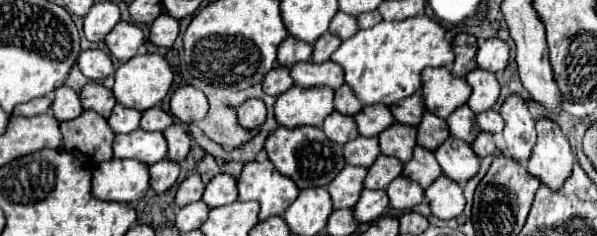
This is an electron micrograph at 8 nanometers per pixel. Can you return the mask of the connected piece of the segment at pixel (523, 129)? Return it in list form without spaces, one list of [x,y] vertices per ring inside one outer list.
[[[508,97],[500,105],[500,115],[506,121],[504,127],[504,141],[506,141],[506,153],[514,157],[520,163],[526,163],[534,143],[536,143],[536,131],[534,131],[534,119],[528,111],[528,105],[522,97]]]

